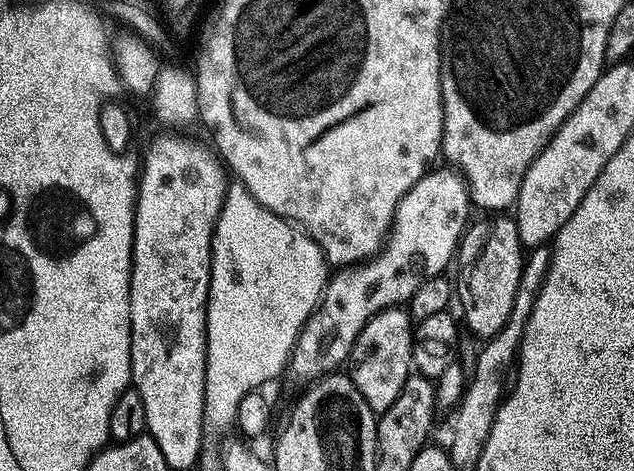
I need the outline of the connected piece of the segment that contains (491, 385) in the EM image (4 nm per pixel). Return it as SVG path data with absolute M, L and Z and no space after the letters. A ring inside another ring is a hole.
M507 322L504 328L495 338L489 339L486 346L478 354L474 362L474 374L469 375L466 383L466 390L462 394L462 401L456 407L454 418L454 434L459 438L458 450L462 454L477 455L480 450L479 444L485 442L488 432L494 423L494 417L504 397L504 386L502 390L502 373L515 365L518 357L518 348L522 344L521 329L514 327ZM458 414L458 415L457 415ZM474 441L476 441L474 443Z

